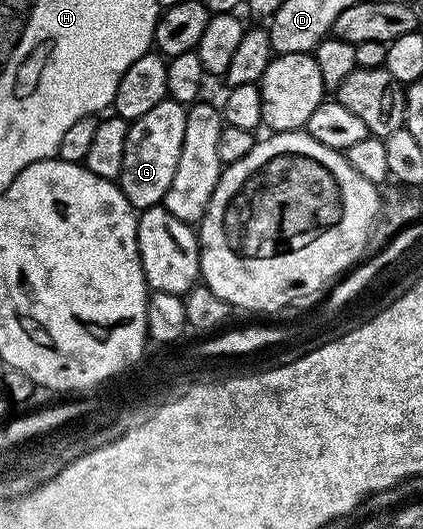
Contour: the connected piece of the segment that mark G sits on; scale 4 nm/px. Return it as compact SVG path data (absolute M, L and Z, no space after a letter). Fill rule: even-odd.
M165 97L145 116L135 119L127 127L125 136L125 160L117 179L119 191L127 197L136 211L142 212L163 201L169 184L173 184L173 172L177 172L177 160L181 160L181 140L185 140L185 116L187 106Z

